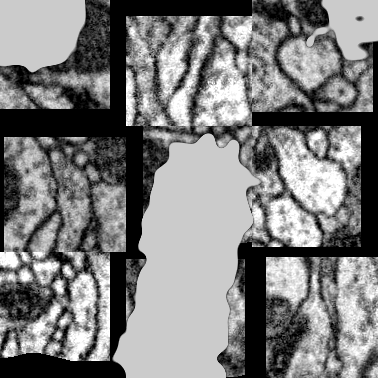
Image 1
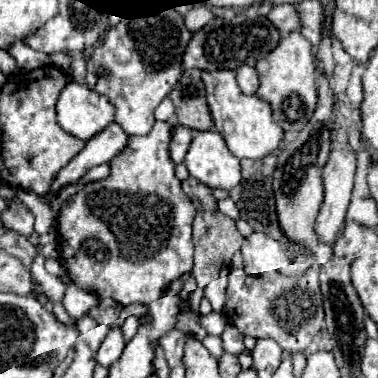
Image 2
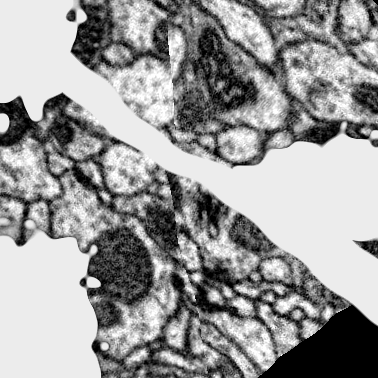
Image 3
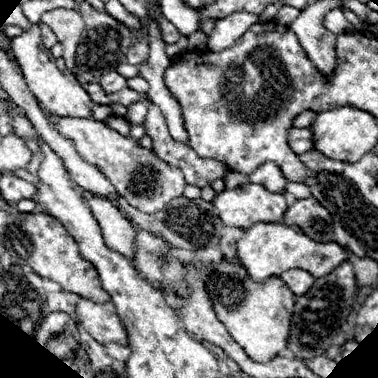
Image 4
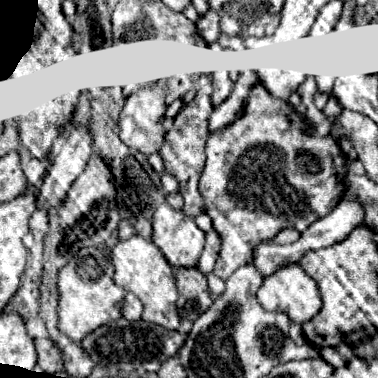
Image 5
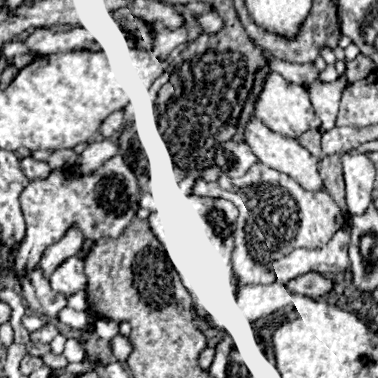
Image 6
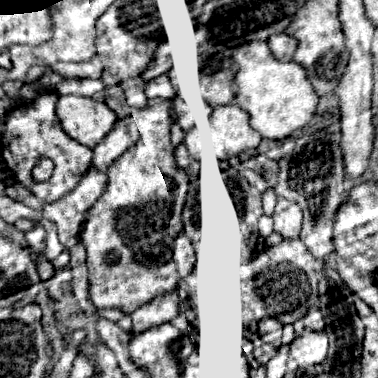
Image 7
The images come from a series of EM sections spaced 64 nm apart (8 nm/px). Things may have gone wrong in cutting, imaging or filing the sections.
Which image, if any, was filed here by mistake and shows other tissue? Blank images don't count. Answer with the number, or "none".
6

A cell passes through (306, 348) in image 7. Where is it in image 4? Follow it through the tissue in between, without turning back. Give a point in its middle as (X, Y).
(11, 153)

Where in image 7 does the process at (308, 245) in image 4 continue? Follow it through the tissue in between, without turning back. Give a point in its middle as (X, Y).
(281, 107)

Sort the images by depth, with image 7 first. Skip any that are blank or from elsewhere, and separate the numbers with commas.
7, 3, 2, 5, 1, 4

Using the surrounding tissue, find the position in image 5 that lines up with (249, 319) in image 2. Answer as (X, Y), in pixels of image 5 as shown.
(186, 33)

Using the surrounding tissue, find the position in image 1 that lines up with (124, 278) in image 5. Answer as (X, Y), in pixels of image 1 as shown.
(335, 171)

